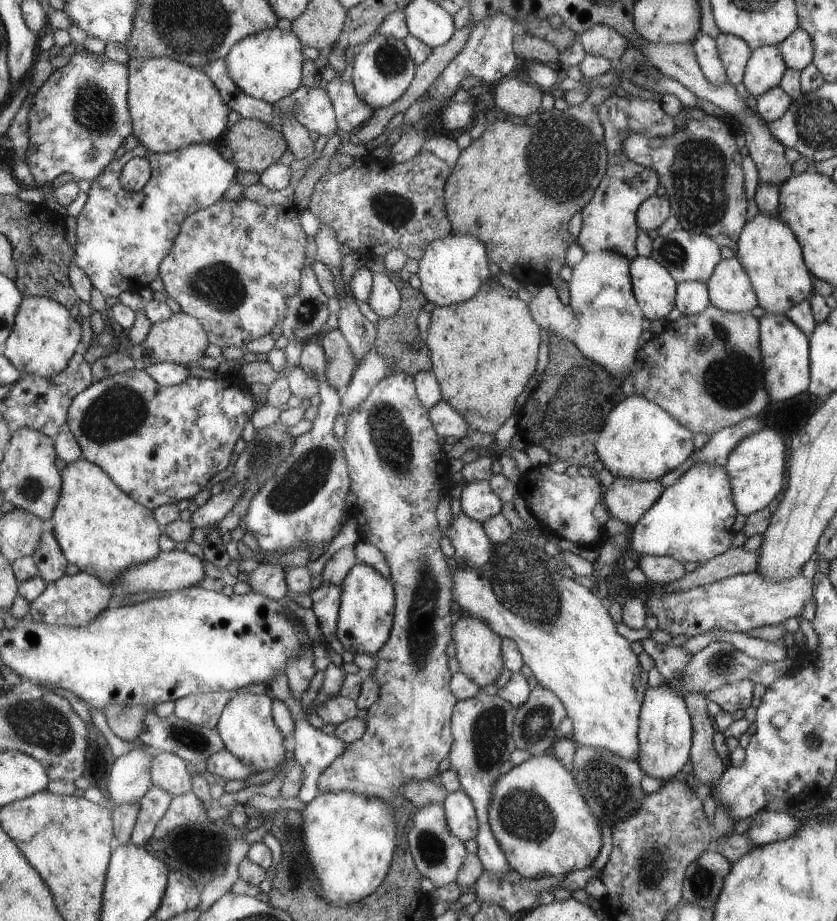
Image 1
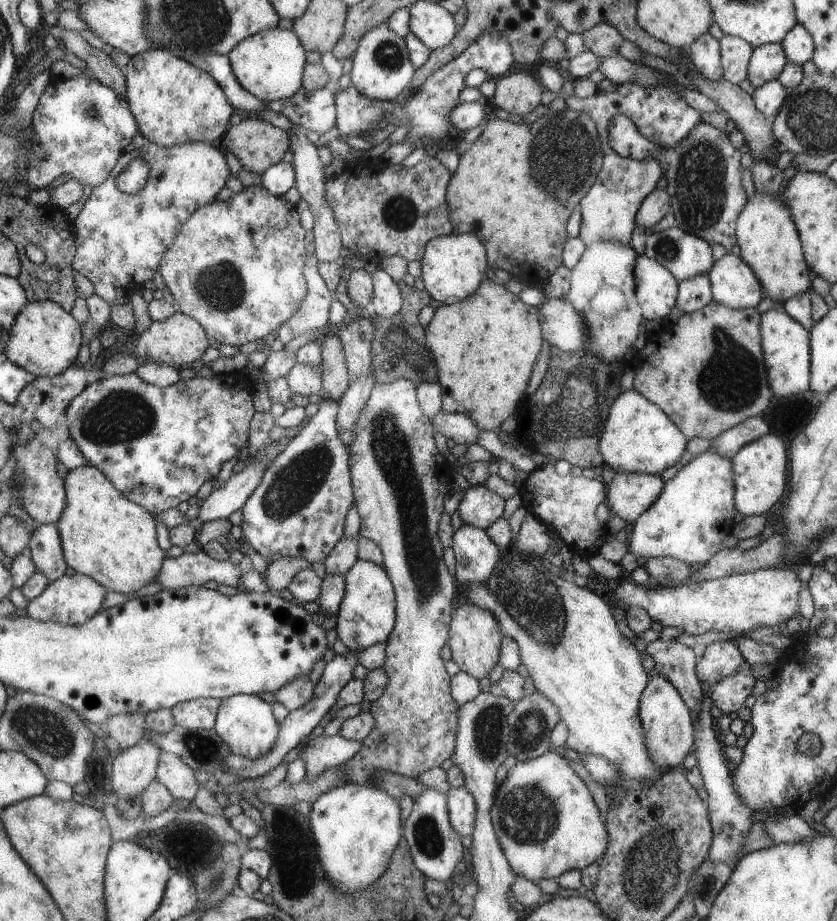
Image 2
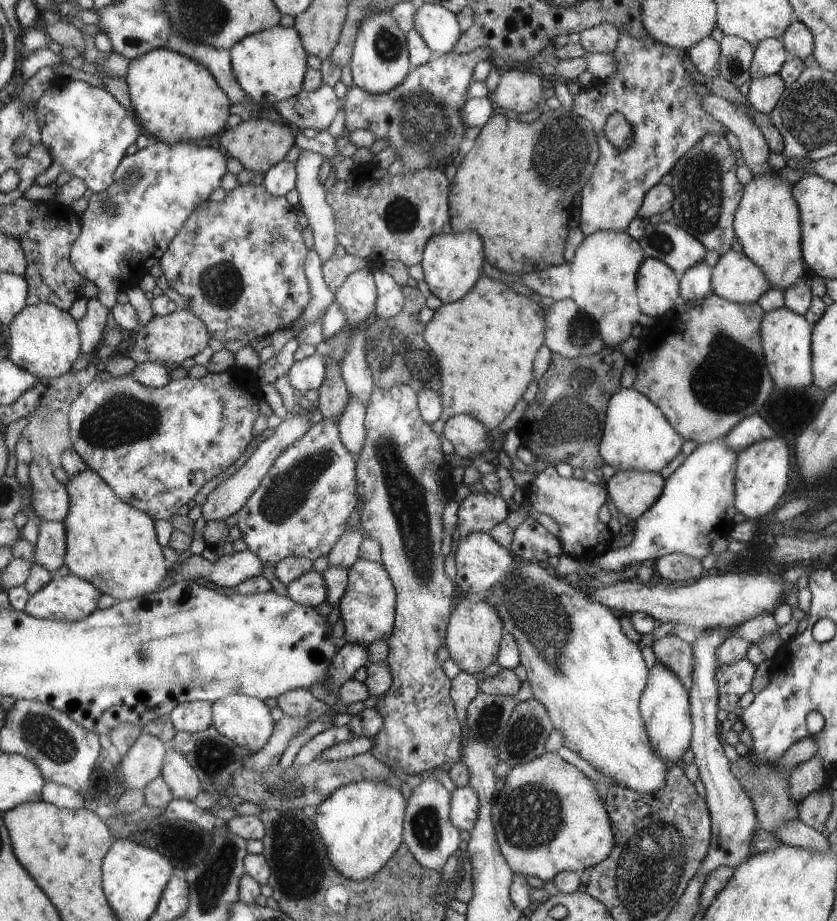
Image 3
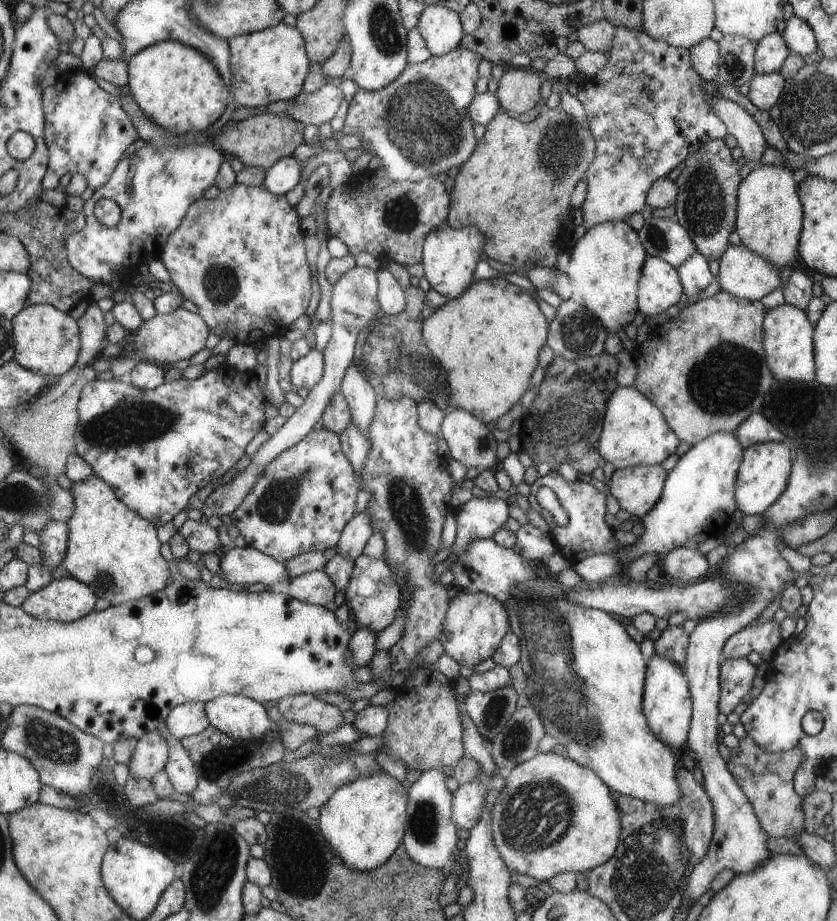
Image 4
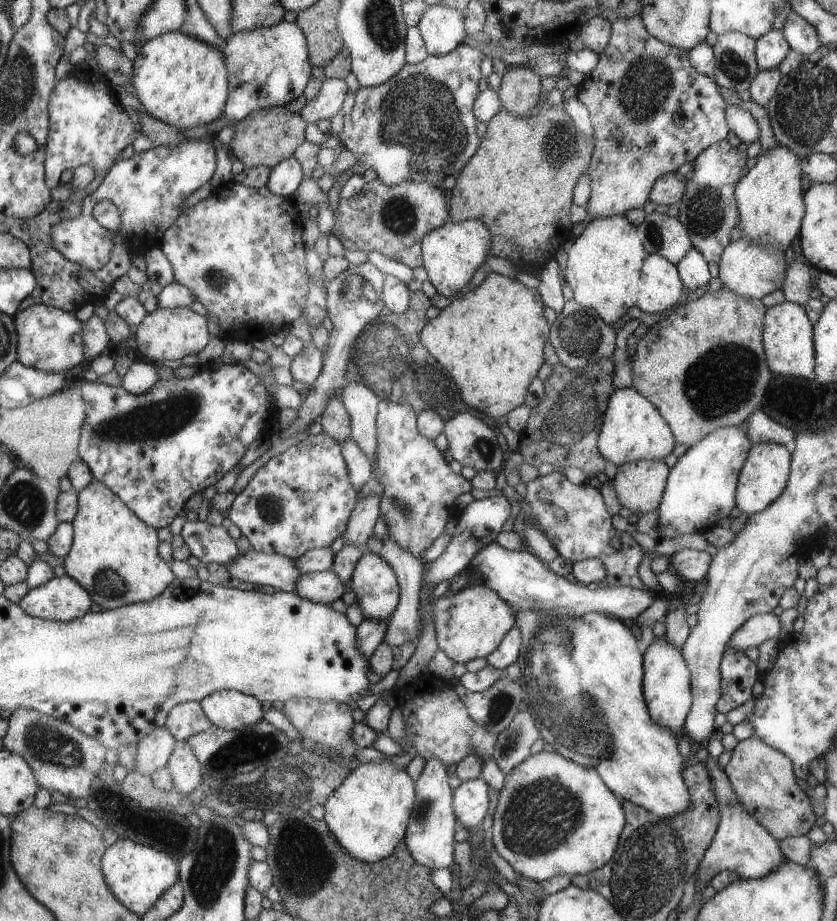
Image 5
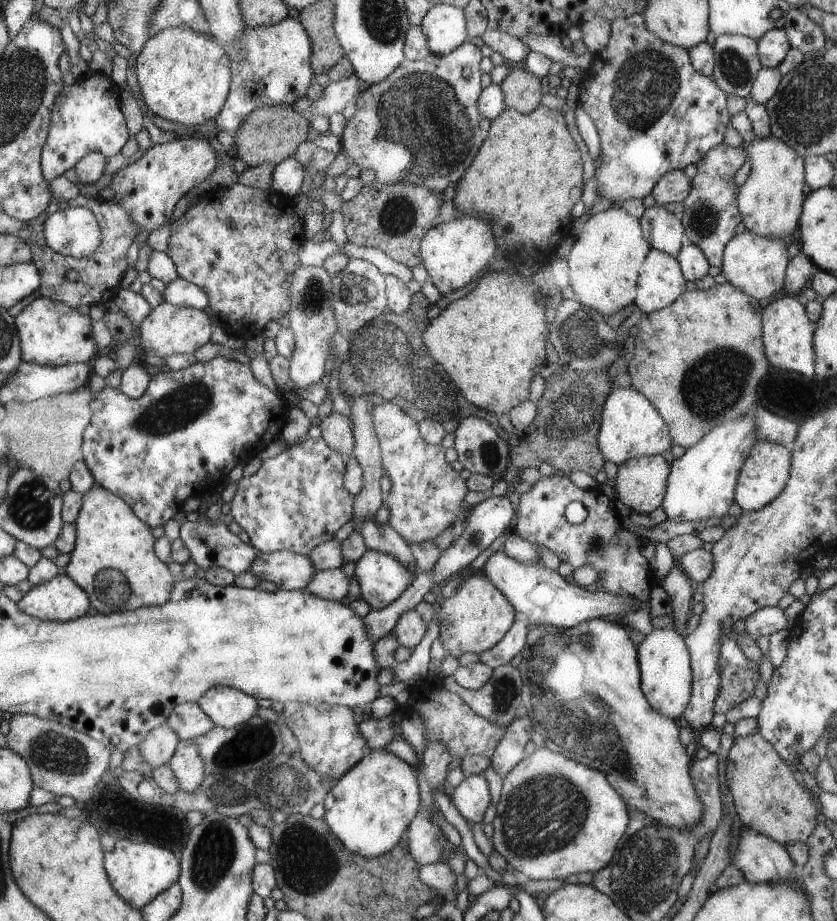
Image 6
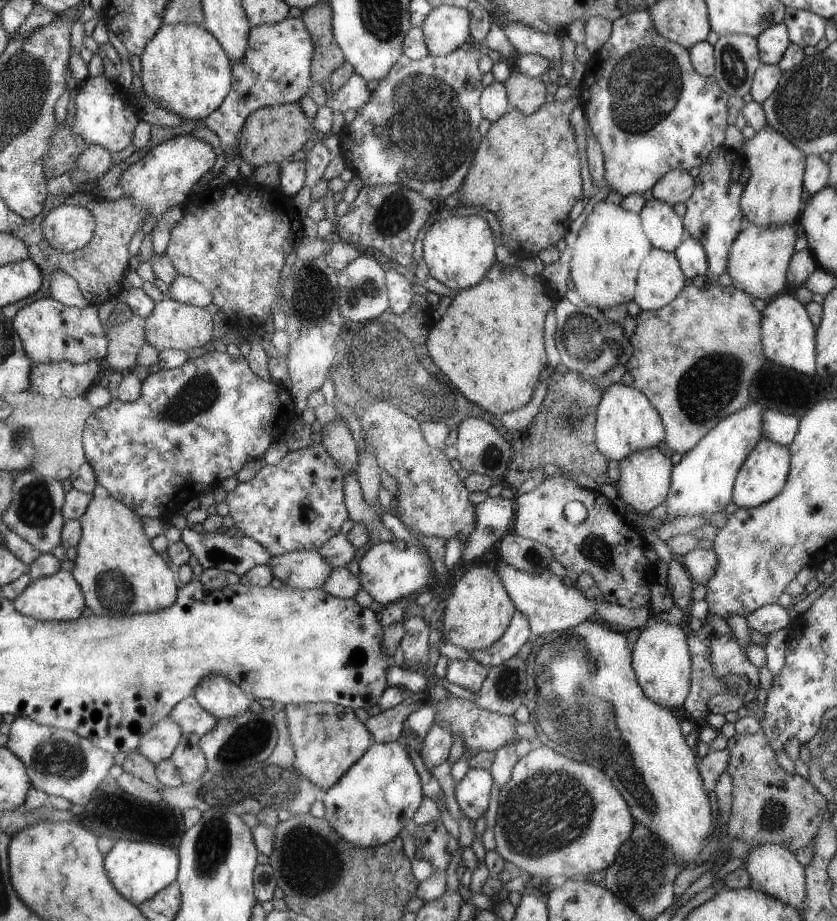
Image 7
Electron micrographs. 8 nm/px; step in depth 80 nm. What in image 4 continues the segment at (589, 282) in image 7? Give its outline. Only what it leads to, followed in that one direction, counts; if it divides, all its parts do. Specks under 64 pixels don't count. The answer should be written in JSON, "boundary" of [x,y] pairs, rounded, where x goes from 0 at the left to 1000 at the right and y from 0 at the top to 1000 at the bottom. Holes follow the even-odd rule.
{"boundary":[[[723,240],[703,248],[680,271],[675,298],[682,312],[681,324],[716,346],[726,364],[736,363],[742,354],[751,352],[760,342],[762,304],[773,277],[762,253],[755,251],[748,240]]]}

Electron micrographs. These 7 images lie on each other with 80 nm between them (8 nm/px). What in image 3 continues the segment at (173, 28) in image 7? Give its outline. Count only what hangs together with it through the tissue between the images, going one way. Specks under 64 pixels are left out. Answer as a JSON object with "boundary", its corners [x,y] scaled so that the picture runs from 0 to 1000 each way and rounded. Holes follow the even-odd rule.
{"boundary":[[[186,52],[155,65],[151,83],[158,112],[172,139],[188,153],[213,155],[259,145],[274,126],[274,105],[241,69],[216,58]]]}

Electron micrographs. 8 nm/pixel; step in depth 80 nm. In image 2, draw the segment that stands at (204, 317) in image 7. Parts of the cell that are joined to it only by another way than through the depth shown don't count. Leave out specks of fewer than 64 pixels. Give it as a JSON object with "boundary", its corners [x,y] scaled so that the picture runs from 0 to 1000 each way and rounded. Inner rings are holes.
{"boundary":[[[213,339],[207,340],[197,347],[184,349],[173,360],[166,363],[165,372],[159,384],[166,390],[168,396],[182,392],[197,394],[215,401],[238,390],[250,376],[250,366],[238,349]]]}

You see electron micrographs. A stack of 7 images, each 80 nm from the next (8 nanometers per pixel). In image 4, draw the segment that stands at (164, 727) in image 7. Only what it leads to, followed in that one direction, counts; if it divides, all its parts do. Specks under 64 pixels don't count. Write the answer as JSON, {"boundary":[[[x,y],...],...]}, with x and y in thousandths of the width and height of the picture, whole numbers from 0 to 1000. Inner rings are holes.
{"boundary":[[[190,794],[173,796],[166,802],[154,826],[154,844],[180,848],[197,832],[200,822],[201,810],[197,799]]]}

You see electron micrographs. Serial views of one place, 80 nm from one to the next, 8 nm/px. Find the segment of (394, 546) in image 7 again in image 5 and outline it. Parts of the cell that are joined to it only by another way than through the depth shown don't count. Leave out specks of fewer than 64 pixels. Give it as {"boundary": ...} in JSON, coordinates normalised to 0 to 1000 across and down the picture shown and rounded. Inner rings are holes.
{"boundary":[[[436,599],[429,605],[418,630],[432,671],[461,674],[470,667],[479,643],[474,623],[464,609]]]}

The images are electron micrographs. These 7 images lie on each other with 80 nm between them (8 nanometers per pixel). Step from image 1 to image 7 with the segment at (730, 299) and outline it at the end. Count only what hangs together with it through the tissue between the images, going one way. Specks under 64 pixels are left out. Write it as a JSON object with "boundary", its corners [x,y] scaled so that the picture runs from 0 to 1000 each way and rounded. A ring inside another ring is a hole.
{"boundary":[[[949,241],[924,245],[895,243],[873,265],[867,296],[875,306],[883,308],[886,317],[914,328],[919,327],[925,320],[940,315],[938,296],[956,253],[956,245]]]}

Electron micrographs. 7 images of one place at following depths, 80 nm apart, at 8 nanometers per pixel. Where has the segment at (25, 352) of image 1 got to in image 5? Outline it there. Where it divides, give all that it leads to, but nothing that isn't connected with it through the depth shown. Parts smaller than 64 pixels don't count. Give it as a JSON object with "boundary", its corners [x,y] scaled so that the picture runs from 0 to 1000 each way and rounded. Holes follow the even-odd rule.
{"boundary":[[[54,329],[23,337],[18,343],[24,370],[22,392],[30,397],[57,405],[80,405],[90,402],[102,389],[99,349],[90,339],[76,338]]]}

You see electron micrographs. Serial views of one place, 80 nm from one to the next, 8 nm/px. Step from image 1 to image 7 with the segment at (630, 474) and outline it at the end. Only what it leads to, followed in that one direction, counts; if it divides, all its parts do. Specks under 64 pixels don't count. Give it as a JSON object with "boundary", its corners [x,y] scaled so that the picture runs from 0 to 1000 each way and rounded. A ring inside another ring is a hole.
{"boundary":[[[736,415],[719,423],[714,442],[711,443],[710,476],[716,492],[725,501],[740,503],[756,491],[785,485],[796,477],[796,471],[795,463],[775,432],[757,420]]]}

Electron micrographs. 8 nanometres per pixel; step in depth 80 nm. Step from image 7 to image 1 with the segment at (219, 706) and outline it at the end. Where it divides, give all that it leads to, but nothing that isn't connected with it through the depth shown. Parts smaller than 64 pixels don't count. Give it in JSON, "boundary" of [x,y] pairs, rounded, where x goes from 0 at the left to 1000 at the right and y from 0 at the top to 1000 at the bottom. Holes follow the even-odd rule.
{"boundary":[[[281,754],[266,768],[258,792],[266,811],[295,831],[300,839],[326,836],[341,823],[339,801],[324,782],[324,760],[317,755]]]}

